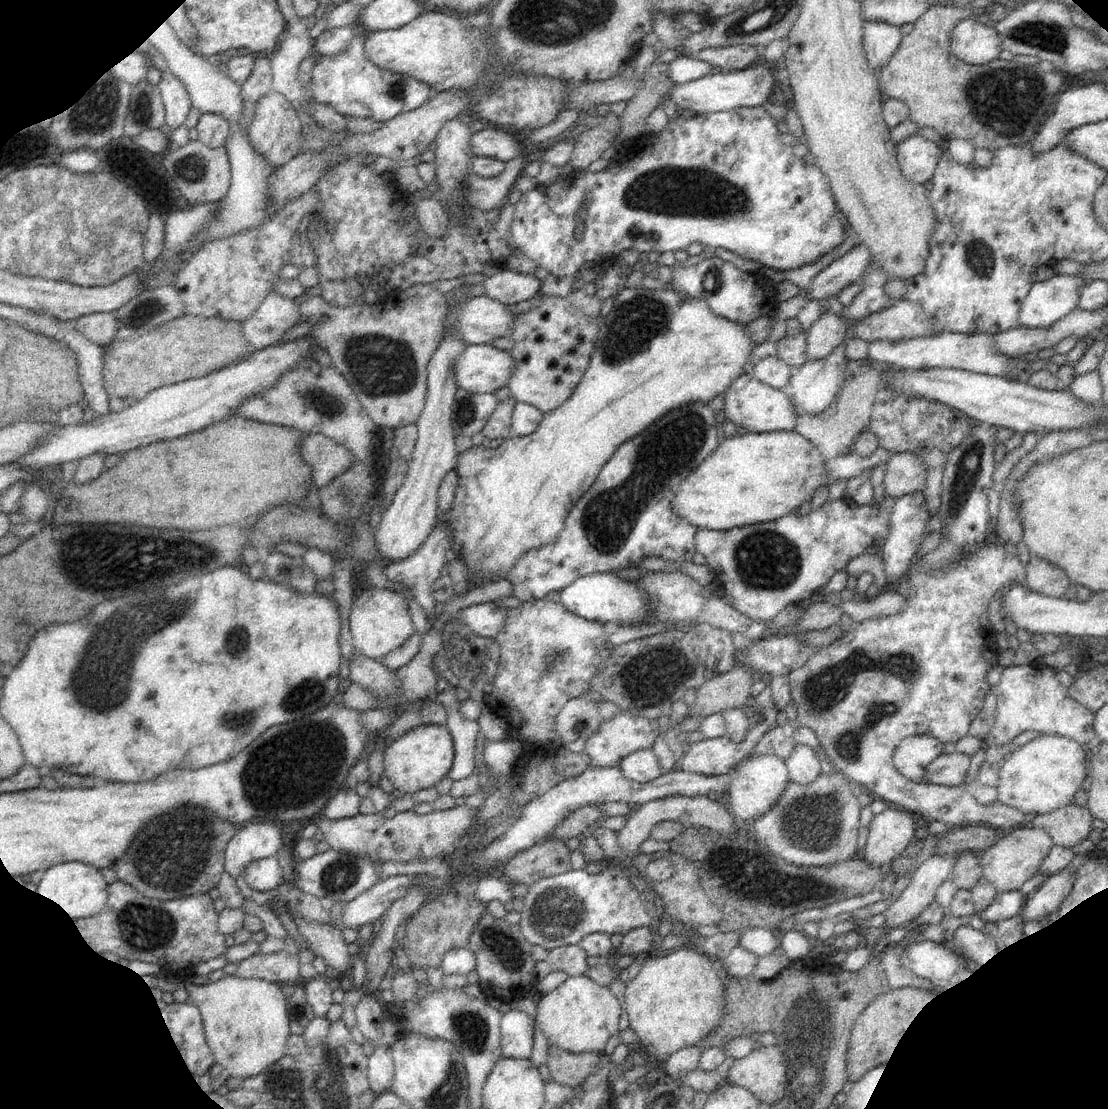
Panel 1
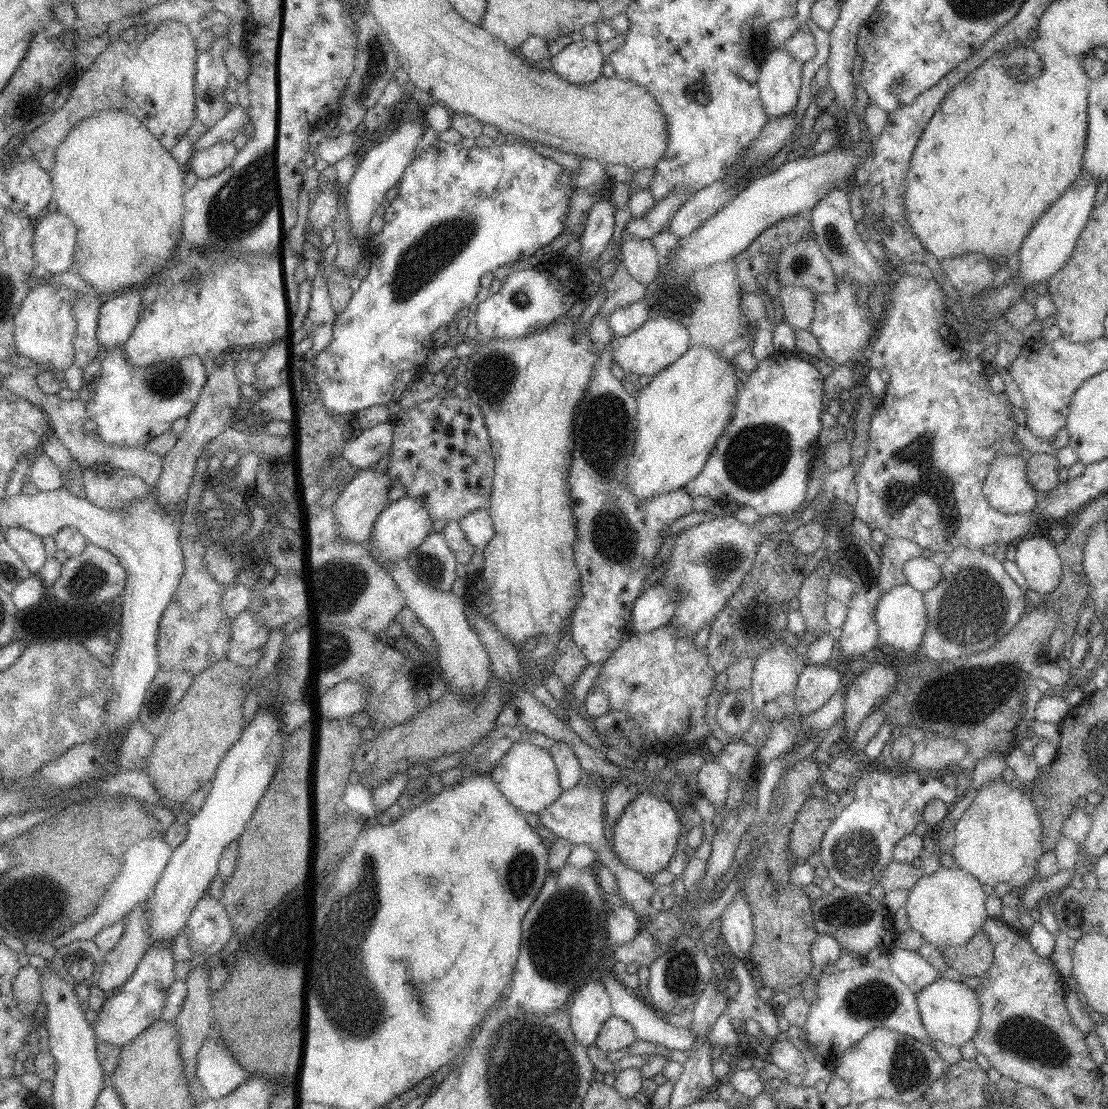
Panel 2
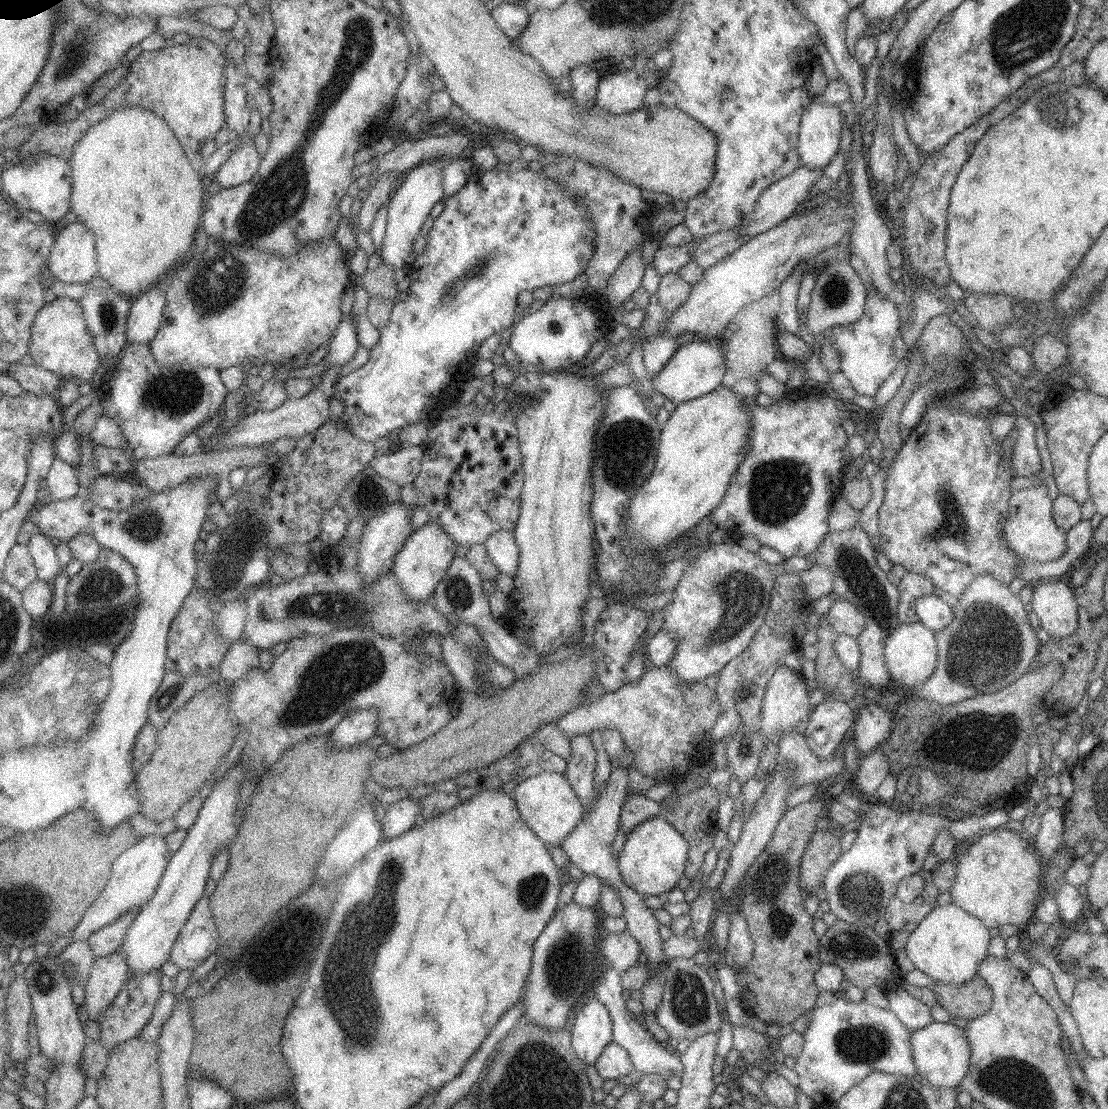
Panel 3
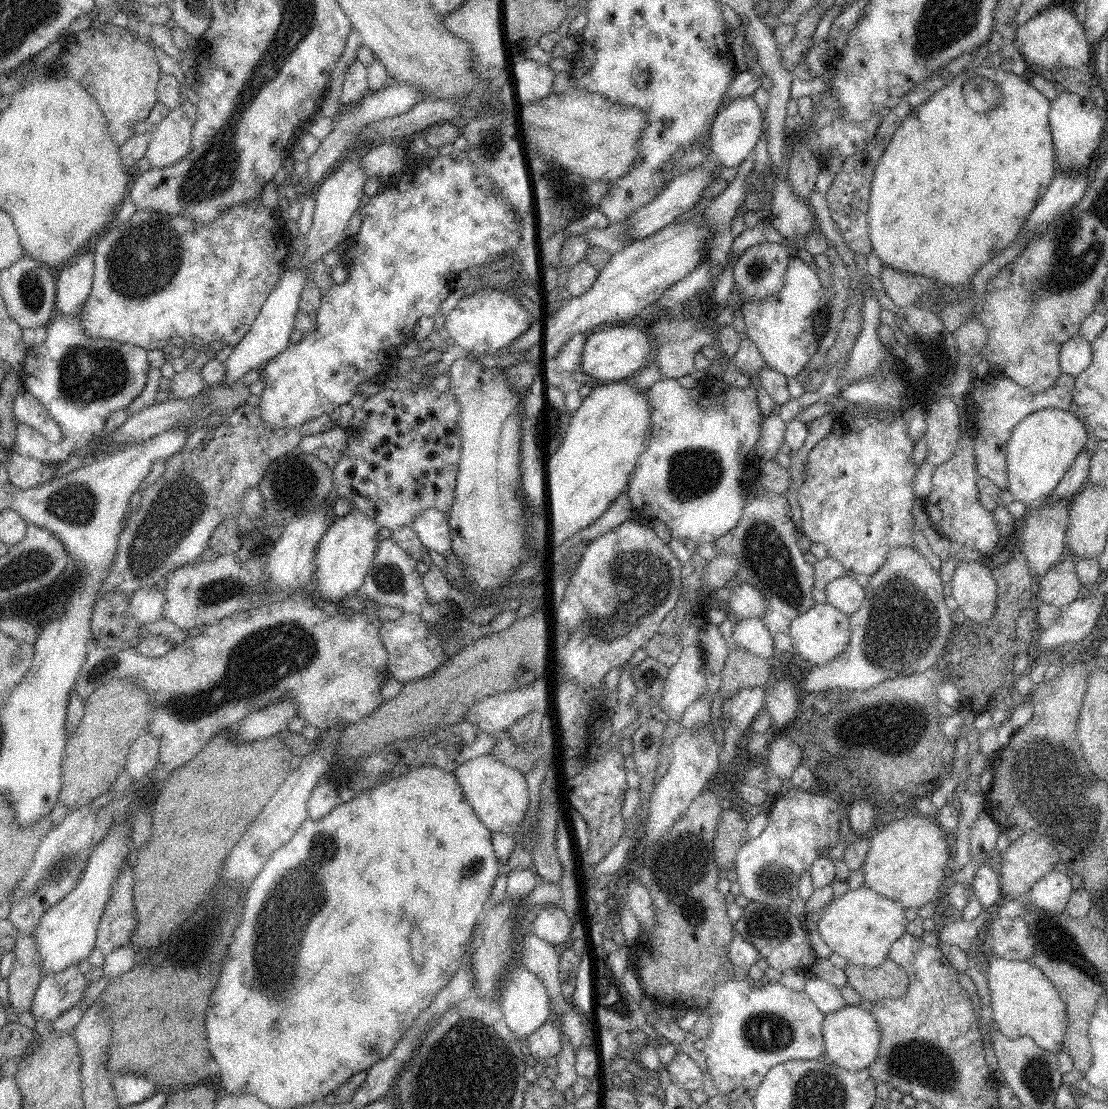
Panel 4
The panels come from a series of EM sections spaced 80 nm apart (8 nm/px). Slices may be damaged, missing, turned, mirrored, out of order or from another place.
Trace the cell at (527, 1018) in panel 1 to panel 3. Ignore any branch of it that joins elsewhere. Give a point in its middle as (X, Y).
(914, 1016)

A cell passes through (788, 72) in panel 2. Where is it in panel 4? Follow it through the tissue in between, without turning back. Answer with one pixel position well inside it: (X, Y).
(737, 126)

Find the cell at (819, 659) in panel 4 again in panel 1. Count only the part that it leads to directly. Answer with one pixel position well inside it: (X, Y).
(757, 783)

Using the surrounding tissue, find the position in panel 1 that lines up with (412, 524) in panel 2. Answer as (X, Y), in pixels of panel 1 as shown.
(477, 371)

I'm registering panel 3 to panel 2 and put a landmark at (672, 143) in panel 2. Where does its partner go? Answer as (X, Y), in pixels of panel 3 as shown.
(715, 174)

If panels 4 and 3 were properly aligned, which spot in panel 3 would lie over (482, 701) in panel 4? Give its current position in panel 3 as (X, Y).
(540, 720)

